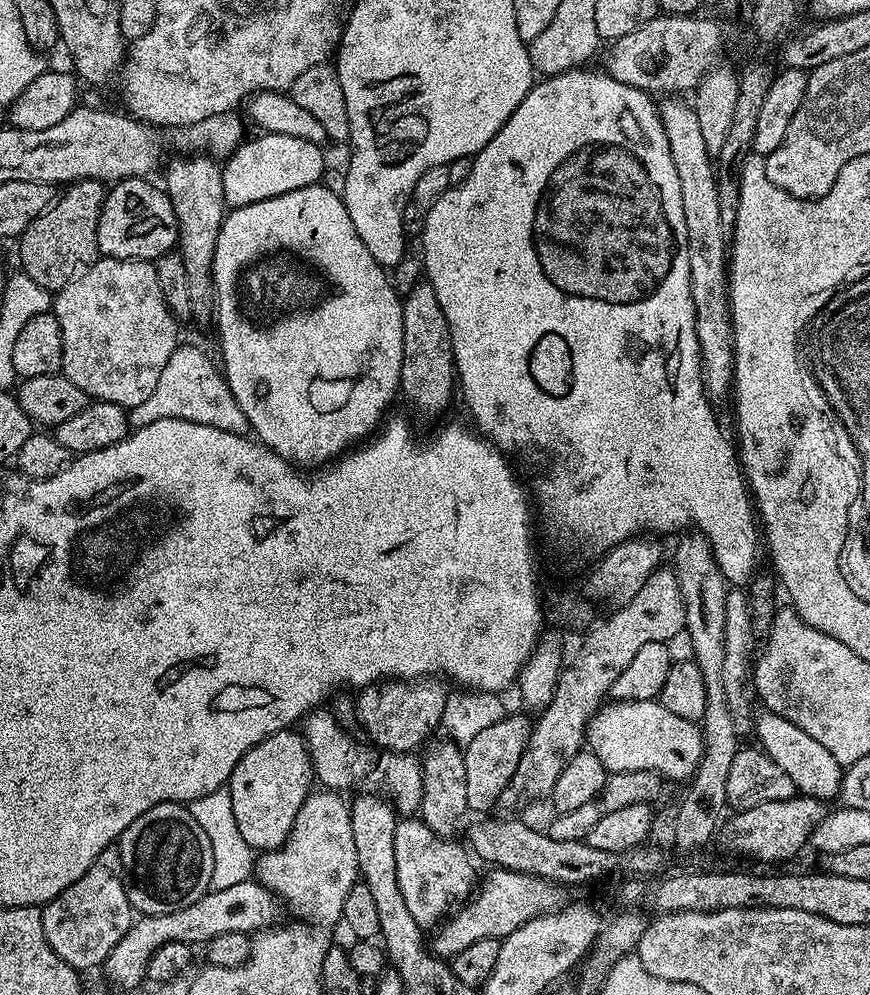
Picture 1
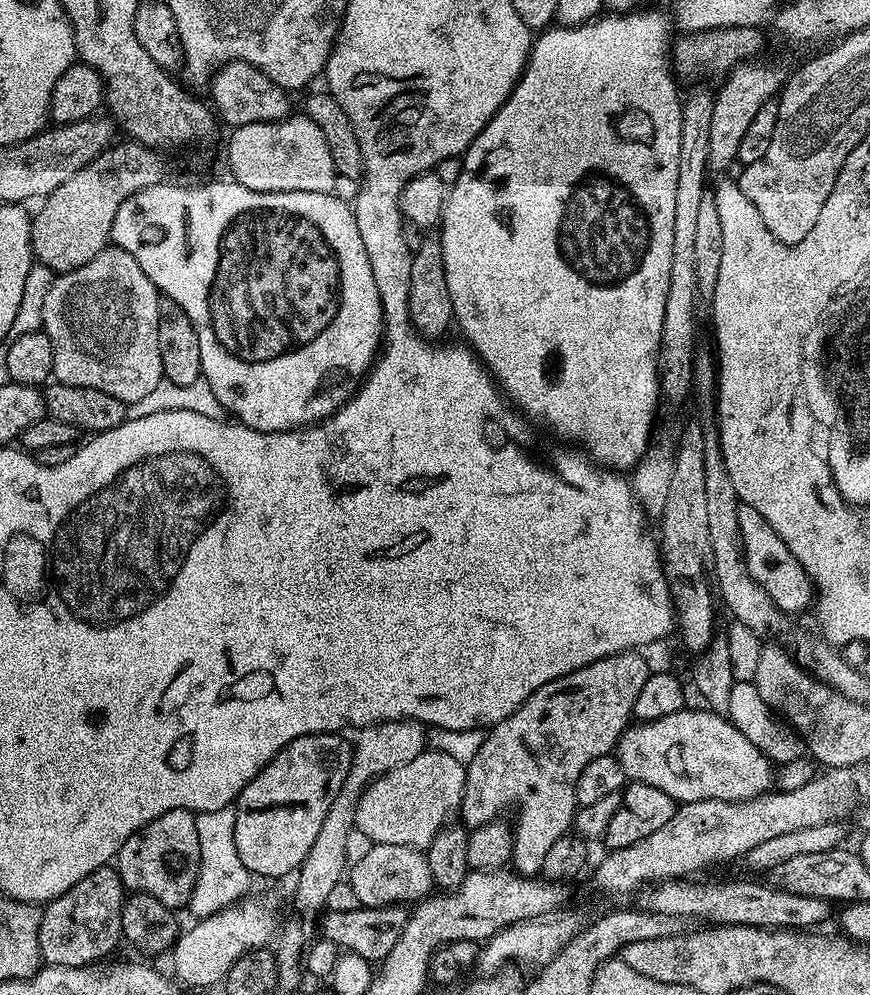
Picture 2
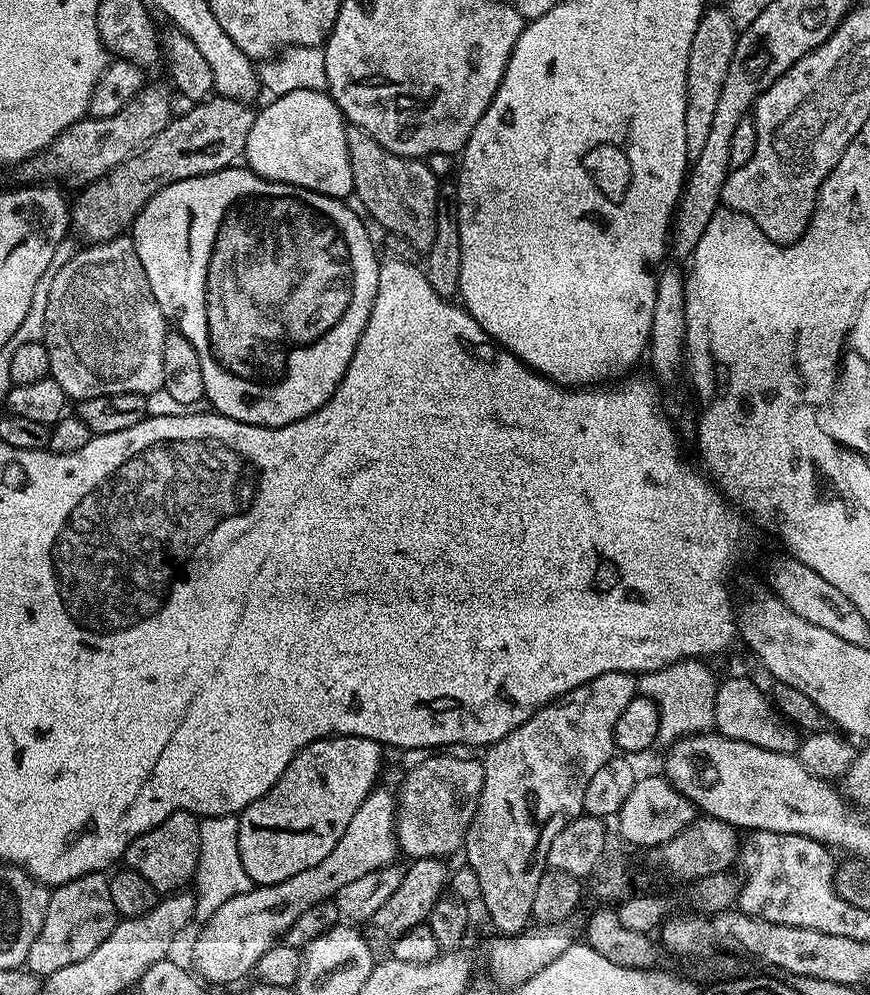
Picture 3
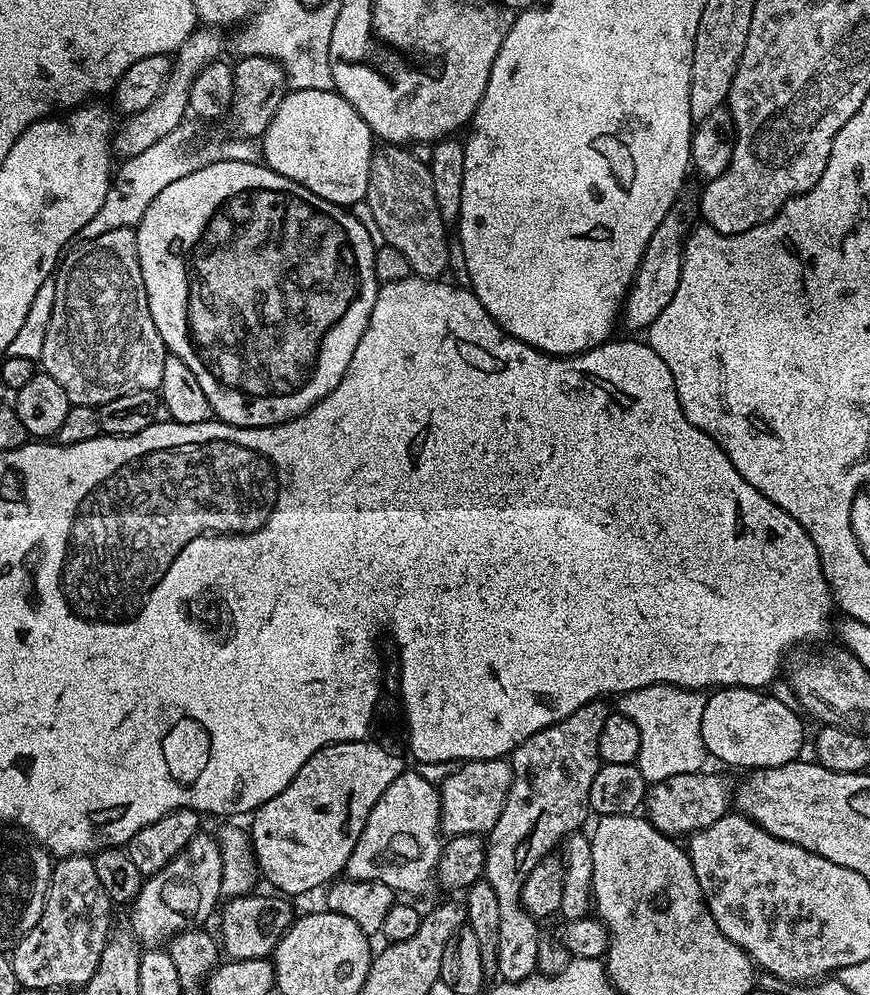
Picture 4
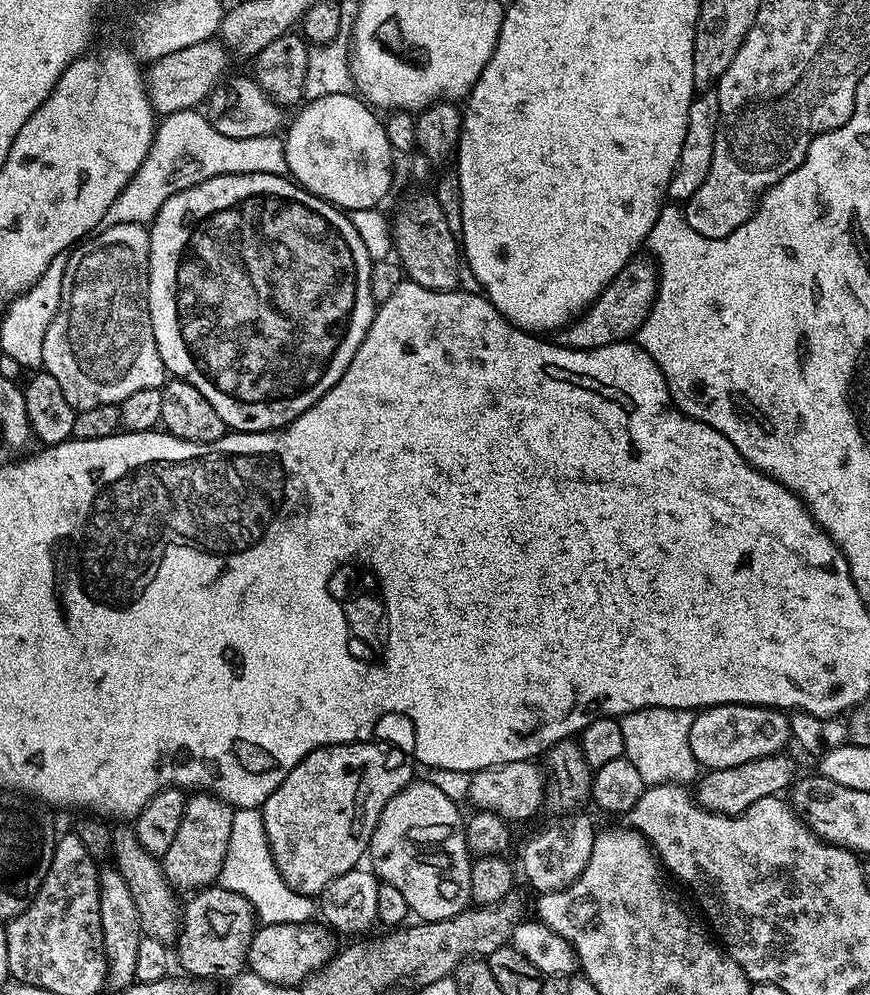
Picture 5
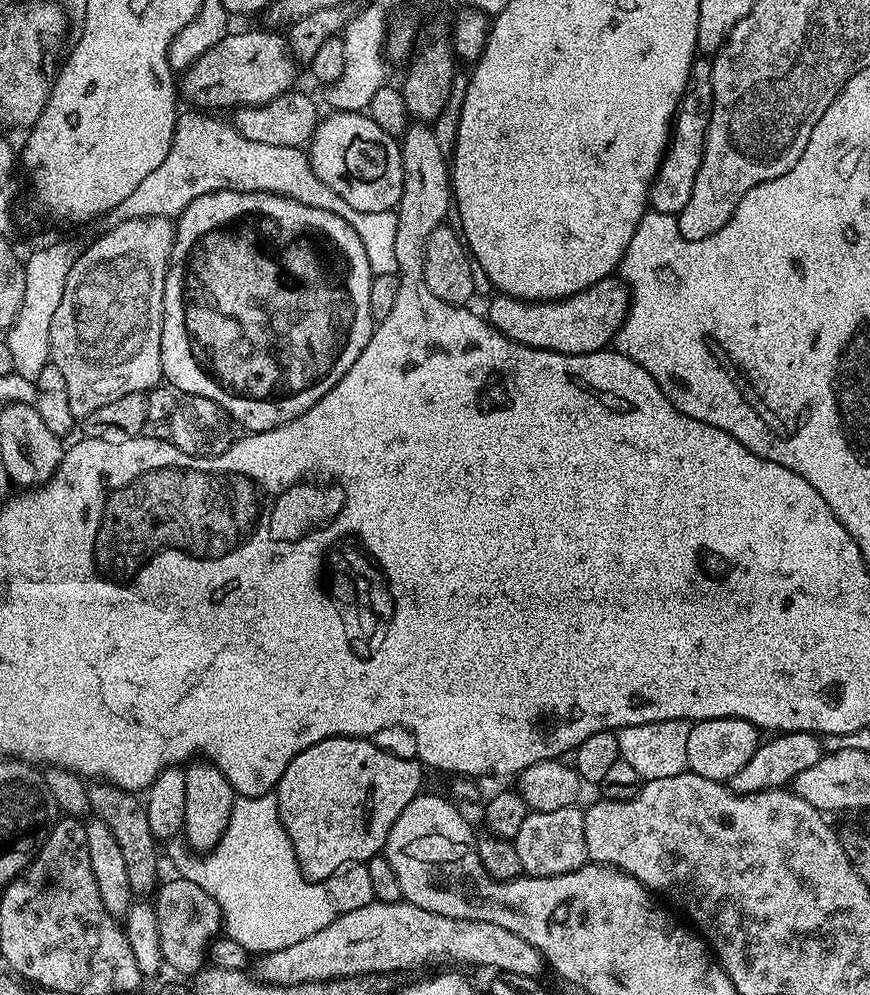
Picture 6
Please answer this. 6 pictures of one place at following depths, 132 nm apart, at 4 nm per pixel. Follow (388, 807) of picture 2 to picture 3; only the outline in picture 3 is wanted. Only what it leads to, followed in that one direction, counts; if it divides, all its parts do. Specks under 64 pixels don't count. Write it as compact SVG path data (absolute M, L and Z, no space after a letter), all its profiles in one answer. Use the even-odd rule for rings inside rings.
M450 754L425 756L417 768L409 770L398 791L396 842L399 851L412 860L448 858L451 852L459 853L482 798L484 766L479 759L466 761Z

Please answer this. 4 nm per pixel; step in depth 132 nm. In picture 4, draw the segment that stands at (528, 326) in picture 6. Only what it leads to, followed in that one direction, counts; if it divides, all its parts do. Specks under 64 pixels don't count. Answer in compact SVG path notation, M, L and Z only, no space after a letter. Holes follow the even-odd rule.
M681 198L672 203L672 209L658 222L658 230L654 230L654 238L646 246L642 254L642 262L636 271L636 277L632 279L632 285L628 287L628 296L624 300L622 309L622 324L628 328L640 328L647 330L670 306L670 298L676 296L678 290L678 278L682 278L682 258L684 257L684 241L692 231L698 220L698 204L695 199Z

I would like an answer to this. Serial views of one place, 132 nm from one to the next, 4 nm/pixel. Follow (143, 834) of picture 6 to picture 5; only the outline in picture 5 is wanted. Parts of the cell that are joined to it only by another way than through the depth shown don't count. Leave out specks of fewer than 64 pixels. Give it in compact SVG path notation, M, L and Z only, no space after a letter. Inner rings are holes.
M116 826L112 828L112 856L114 866L126 878L130 898L138 906L138 922L143 935L172 946L180 939L182 929L182 904L176 901L177 893L164 877L164 865L157 857L150 855L138 842L135 827Z

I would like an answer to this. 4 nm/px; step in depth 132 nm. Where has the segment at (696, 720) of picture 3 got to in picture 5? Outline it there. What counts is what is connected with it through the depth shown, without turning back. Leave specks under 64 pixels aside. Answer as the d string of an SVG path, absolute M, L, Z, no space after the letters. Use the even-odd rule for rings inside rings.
M648 707L628 712L619 719L625 759L629 760L647 787L677 783L693 783L700 767L690 748L690 729L695 711L686 708Z

